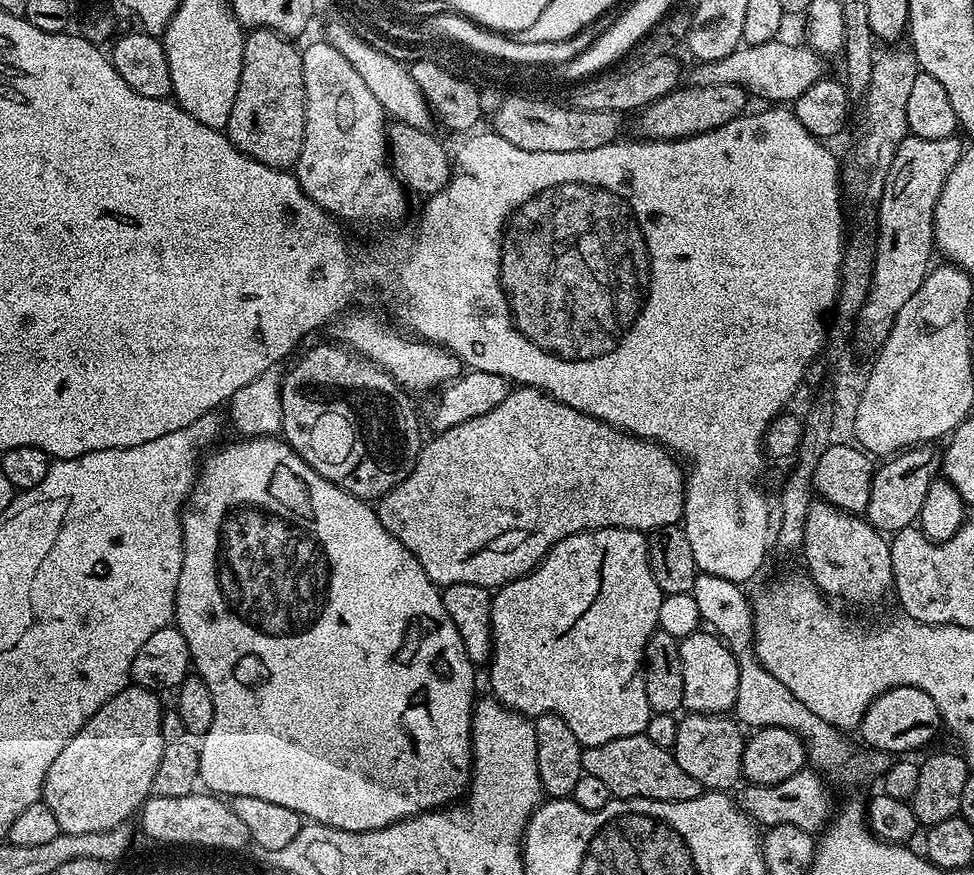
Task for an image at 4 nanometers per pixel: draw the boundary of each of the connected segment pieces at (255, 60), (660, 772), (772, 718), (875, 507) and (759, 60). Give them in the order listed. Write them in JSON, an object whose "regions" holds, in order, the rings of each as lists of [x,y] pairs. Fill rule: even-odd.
{"regions":[[[[254,28],[245,35],[242,78],[226,129],[228,141],[243,156],[285,170],[295,166],[302,154],[306,106],[302,52],[292,44],[289,37],[268,28]]],[[[647,734],[614,738],[614,742],[584,748],[582,766],[585,776],[599,778],[612,791],[613,797],[622,800],[689,800],[698,798],[702,791],[698,778],[690,778],[690,774],[678,766],[675,755],[662,746],[654,746]]],[[[701,572],[690,593],[700,611],[701,621],[710,626],[711,631],[728,645],[738,662],[738,698],[734,709],[735,719],[741,725],[749,724],[749,729],[752,730],[759,729],[761,726],[771,726],[788,728],[796,733],[806,742],[807,763],[829,781],[832,779],[840,784],[852,784],[855,780],[868,780],[871,776],[883,777],[885,770],[893,762],[893,757],[889,753],[869,750],[864,746],[855,748],[844,737],[847,735],[841,729],[826,722],[818,714],[814,714],[810,706],[798,702],[798,698],[794,698],[794,694],[790,694],[790,690],[782,686],[782,682],[778,682],[774,674],[770,674],[762,667],[754,649],[754,608],[751,603],[748,605],[744,590],[741,585],[732,580],[709,572]]],[[[912,446],[885,459],[885,464],[873,471],[866,519],[878,531],[895,534],[919,521],[926,490],[941,475],[941,455],[941,449],[936,446]]],[[[777,38],[761,44],[750,44],[735,48],[724,60],[693,63],[693,68],[686,72],[686,80],[691,87],[710,86],[711,84],[733,84],[742,86],[753,96],[761,96],[764,102],[794,102],[802,94],[802,90],[810,90],[810,86],[825,79],[824,60],[812,48],[795,48],[792,44],[783,44]]]]}

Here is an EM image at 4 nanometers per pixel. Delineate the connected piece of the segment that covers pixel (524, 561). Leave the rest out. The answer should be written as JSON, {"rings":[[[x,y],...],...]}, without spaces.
{"rings":[[[513,387],[511,391],[509,391],[508,396],[502,398],[502,402],[498,402],[498,406],[494,406],[494,410],[489,410],[486,414],[478,414],[478,418],[470,418],[470,422],[462,422],[458,426],[450,426],[450,430],[437,432],[431,438],[433,440],[430,441],[429,444],[427,441],[427,443],[421,447],[420,453],[418,454],[418,462],[414,466],[414,470],[410,470],[408,477],[398,486],[394,486],[394,490],[390,490],[387,494],[380,497],[379,500],[375,501],[374,507],[378,518],[382,522],[382,526],[386,526],[386,530],[390,530],[390,534],[394,534],[394,538],[398,538],[398,542],[402,542],[402,546],[406,546],[411,550],[414,558],[418,558],[418,562],[422,562],[422,570],[426,570],[426,574],[438,586],[447,586],[457,584],[458,582],[474,582],[474,586],[482,586],[489,590],[495,590],[501,588],[503,584],[517,580],[518,577],[525,576],[527,572],[532,571],[532,569],[543,560],[544,555],[547,554],[555,544],[566,539],[567,536],[573,536],[579,532],[593,532],[596,528],[629,528],[630,530],[638,530],[639,532],[647,534],[662,526],[680,524],[684,515],[684,477],[686,472],[682,467],[681,461],[677,459],[673,453],[669,452],[664,445],[657,444],[654,440],[644,440],[640,436],[634,436],[619,428],[610,426],[604,420],[582,414],[578,410],[574,410],[570,406],[558,402],[554,397],[546,395],[540,388]]]}

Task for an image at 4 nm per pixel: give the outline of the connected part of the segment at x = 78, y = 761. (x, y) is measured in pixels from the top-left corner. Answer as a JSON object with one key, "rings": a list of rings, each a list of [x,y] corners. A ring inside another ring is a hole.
{"rings":[[[129,686],[124,688],[98,714],[94,714],[66,742],[62,754],[50,762],[50,770],[46,774],[42,802],[50,806],[54,819],[58,821],[61,832],[66,834],[98,834],[129,821],[144,807],[145,800],[152,795],[154,774],[158,770],[158,762],[162,759],[164,739],[162,738],[162,714],[165,709],[160,705],[161,697],[149,688]]]}

